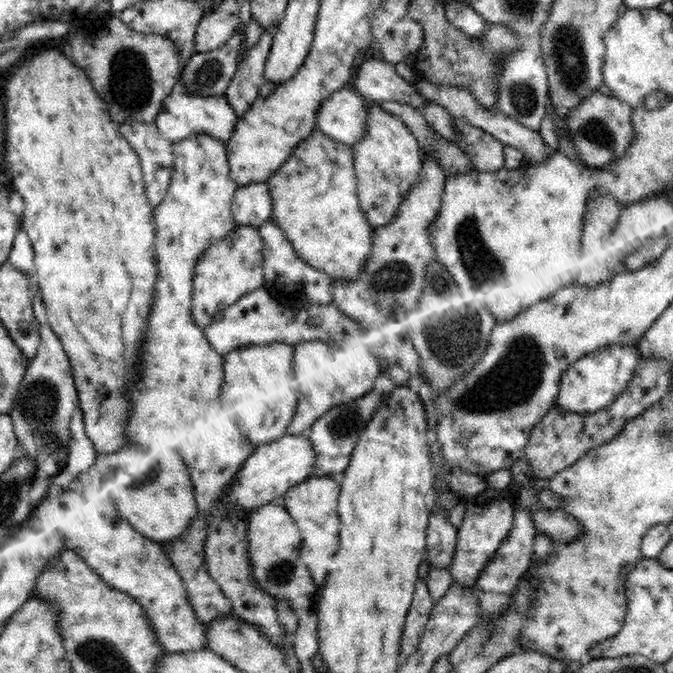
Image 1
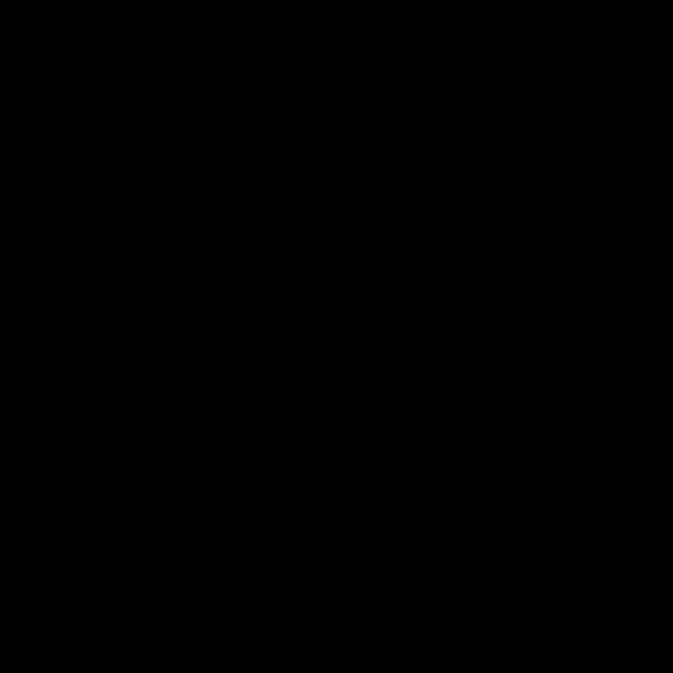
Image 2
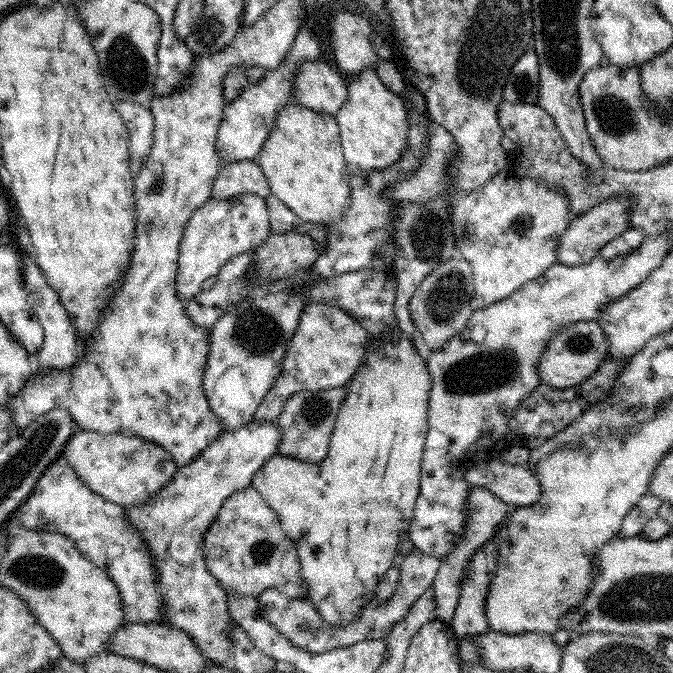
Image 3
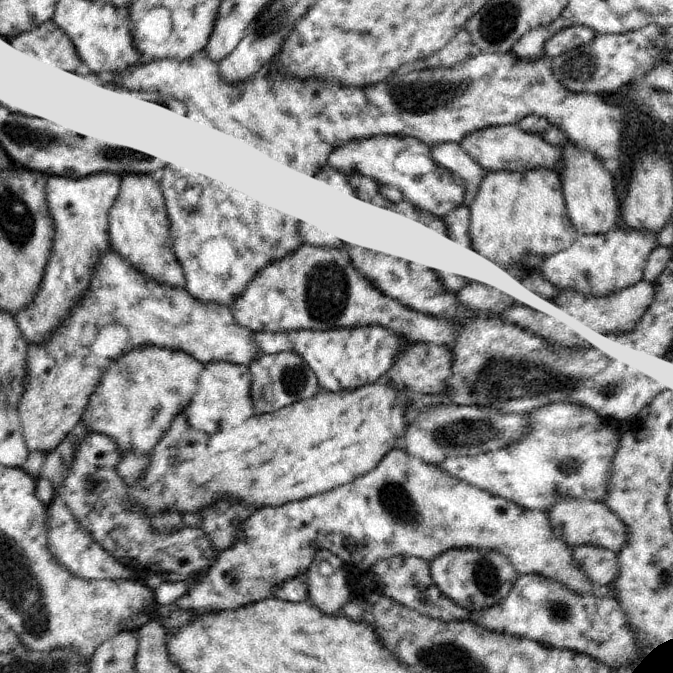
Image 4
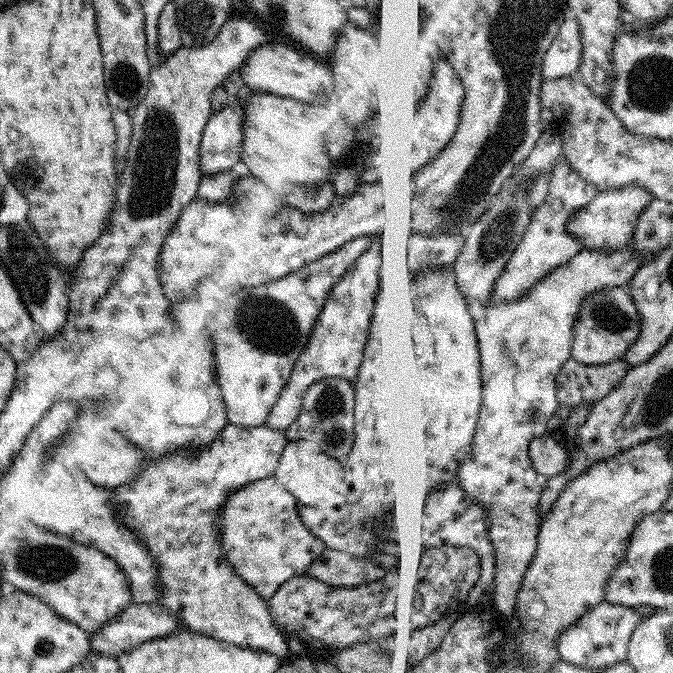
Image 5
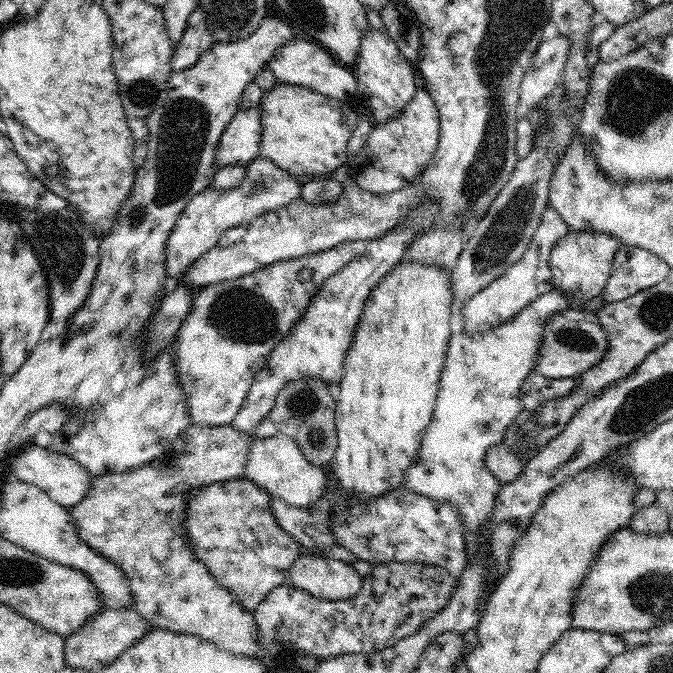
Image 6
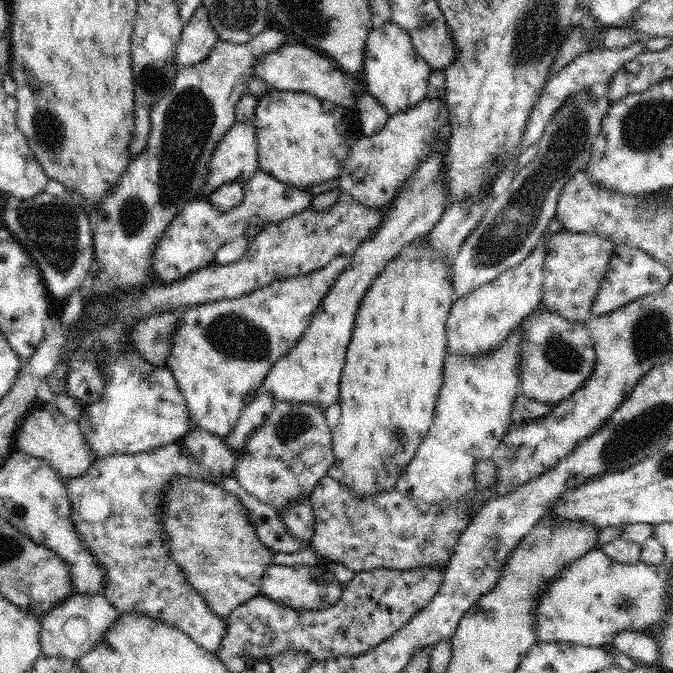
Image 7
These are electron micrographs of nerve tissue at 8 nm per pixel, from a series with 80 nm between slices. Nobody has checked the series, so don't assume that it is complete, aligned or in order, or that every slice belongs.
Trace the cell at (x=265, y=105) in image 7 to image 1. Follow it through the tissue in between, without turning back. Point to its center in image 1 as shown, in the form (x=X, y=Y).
(x=313, y=199)

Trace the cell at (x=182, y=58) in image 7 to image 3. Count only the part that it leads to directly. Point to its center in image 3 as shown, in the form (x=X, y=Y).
(x=191, y=5)

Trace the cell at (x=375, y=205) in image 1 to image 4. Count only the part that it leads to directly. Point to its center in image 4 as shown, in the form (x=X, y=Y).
(x=597, y=266)

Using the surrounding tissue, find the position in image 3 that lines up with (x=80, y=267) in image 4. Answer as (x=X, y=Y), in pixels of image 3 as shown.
(x=109, y=538)

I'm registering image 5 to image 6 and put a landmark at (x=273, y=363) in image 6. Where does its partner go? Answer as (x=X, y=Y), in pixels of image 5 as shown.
(x=294, y=373)

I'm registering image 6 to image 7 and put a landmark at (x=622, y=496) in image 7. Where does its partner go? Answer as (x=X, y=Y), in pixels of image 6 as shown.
(x=642, y=460)

